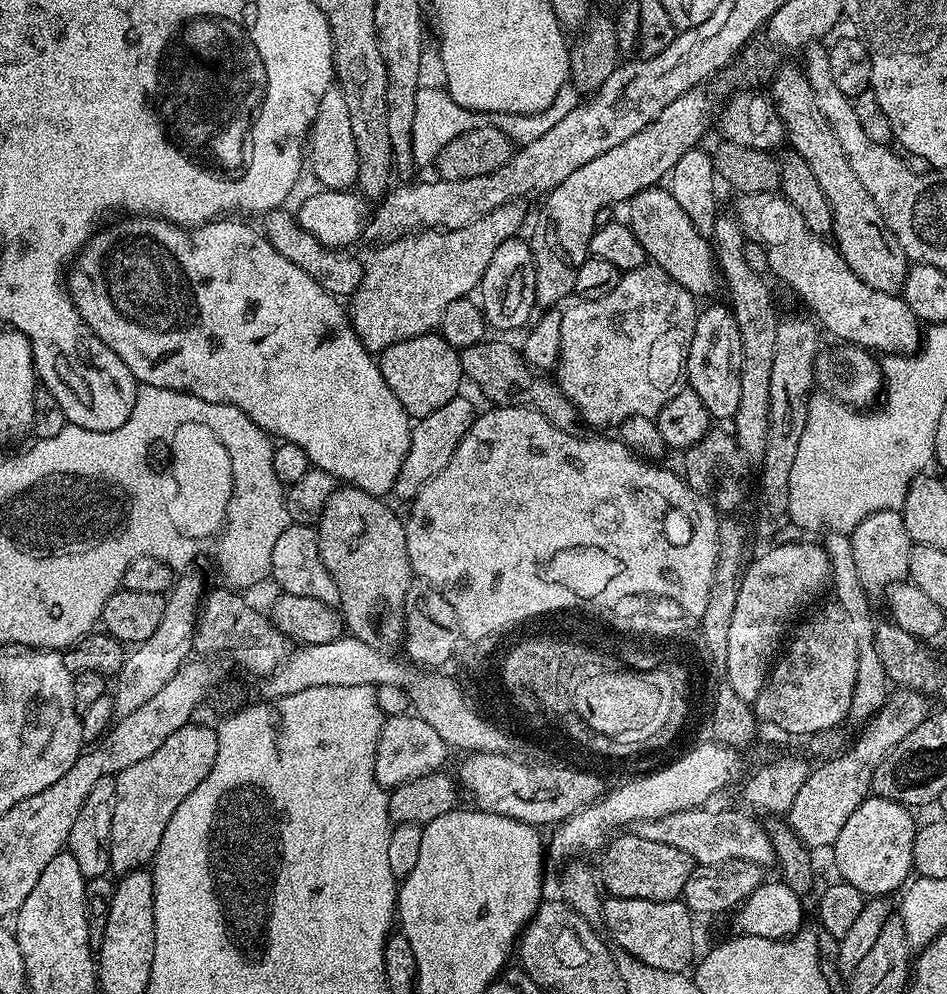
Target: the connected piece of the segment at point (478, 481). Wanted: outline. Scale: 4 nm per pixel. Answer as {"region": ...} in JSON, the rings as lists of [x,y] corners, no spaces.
{"region":[[[492,406],[487,410],[489,412],[481,411],[473,420],[466,438],[462,438],[458,450],[454,450],[454,458],[450,458],[450,462],[446,462],[446,466],[433,480],[426,482],[426,486],[422,486],[420,493],[410,502],[409,508],[412,509],[409,510],[408,516],[406,515],[404,526],[406,530],[406,550],[408,551],[413,573],[423,583],[436,588],[442,594],[442,598],[446,598],[446,602],[450,602],[450,606],[456,608],[456,612],[459,612],[460,625],[464,633],[472,637],[482,636],[486,632],[504,628],[504,625],[512,624],[513,621],[524,619],[524,617],[528,616],[528,613],[540,612],[547,608],[565,608],[568,605],[580,605],[586,611],[589,608],[604,608],[604,604],[608,604],[608,600],[616,600],[616,596],[628,596],[628,592],[660,592],[660,596],[672,596],[672,600],[680,600],[680,604],[683,604],[682,608],[688,608],[688,612],[692,612],[692,616],[702,618],[702,614],[706,614],[706,602],[710,598],[710,586],[714,578],[714,566],[718,554],[718,522],[721,519],[711,500],[706,500],[703,496],[700,496],[690,487],[688,481],[681,478],[677,473],[676,477],[674,473],[667,472],[664,468],[656,468],[660,466],[655,463],[645,463],[619,438],[613,438],[613,440],[579,440],[579,435],[558,430],[558,426],[554,426],[546,418],[542,418],[542,414],[538,414],[535,408],[498,408]]]}

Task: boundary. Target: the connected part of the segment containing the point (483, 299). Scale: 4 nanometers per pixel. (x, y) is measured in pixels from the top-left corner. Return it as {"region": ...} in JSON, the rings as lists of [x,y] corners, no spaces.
{"region":[[[513,238],[502,242],[502,246],[494,250],[494,258],[490,258],[490,266],[486,266],[486,274],[482,274],[480,279],[478,308],[483,313],[484,324],[489,329],[512,332],[525,323],[524,328],[533,319],[532,311],[537,311],[536,267],[532,261],[532,250],[527,239],[520,239]]]}

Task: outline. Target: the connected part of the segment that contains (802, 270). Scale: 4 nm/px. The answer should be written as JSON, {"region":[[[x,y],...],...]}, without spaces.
{"region":[[[779,191],[749,192],[739,199],[734,212],[741,228],[753,241],[767,249],[770,272],[788,283],[812,307],[811,315],[825,333],[828,331],[837,336],[837,341],[880,354],[912,354],[921,347],[921,321],[917,320],[910,306],[906,306],[903,295],[879,292],[866,286],[862,278],[852,273],[831,243],[809,230],[806,222],[802,222],[802,214],[798,214],[783,194]]]}

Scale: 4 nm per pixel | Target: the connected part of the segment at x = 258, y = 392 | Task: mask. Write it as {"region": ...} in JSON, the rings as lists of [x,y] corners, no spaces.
{"region":[[[133,215],[131,218],[117,220],[120,220],[117,224],[112,224],[101,232],[99,229],[80,249],[74,263],[67,269],[66,291],[72,297],[72,302],[86,326],[90,326],[92,333],[106,346],[110,346],[110,350],[114,350],[114,354],[118,354],[122,362],[126,362],[132,377],[141,385],[189,392],[191,396],[197,396],[206,402],[228,404],[233,409],[242,410],[242,414],[249,416],[269,437],[301,448],[308,456],[309,465],[321,468],[345,485],[361,488],[372,496],[387,497],[398,478],[398,470],[402,470],[406,450],[412,441],[410,417],[402,410],[398,398],[394,398],[390,386],[386,386],[373,353],[357,339],[345,309],[344,312],[340,309],[341,301],[330,295],[321,284],[317,284],[311,274],[303,272],[294,262],[278,254],[278,250],[274,250],[272,243],[257,229],[255,232],[250,225],[239,224],[236,221],[239,219],[217,218],[198,228],[182,228],[179,224],[171,224],[169,220],[154,216]]]}

